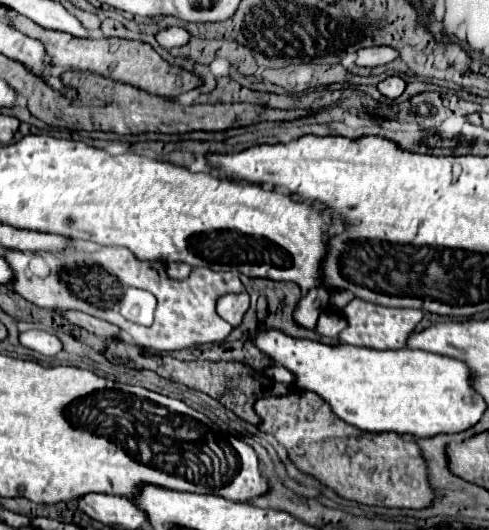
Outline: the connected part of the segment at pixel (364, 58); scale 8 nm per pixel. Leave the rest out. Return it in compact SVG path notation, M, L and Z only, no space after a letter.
M387 46L361 48L361 50L357 52L355 64L357 64L357 66L369 66L369 68L373 68L373 66L383 66L383 64L395 60L395 58L397 58L397 52L395 52L393 48L387 48Z

